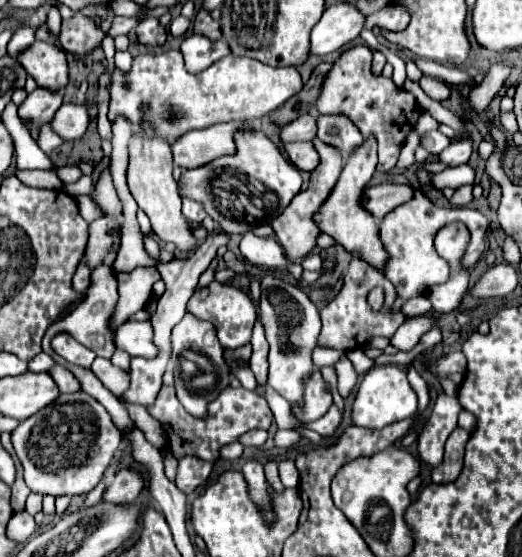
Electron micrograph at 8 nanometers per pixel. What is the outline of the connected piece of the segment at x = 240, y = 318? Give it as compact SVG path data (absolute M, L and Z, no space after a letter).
M212 281L206 287L200 287L194 293L194 297L190 297L186 309L194 317L198 317L202 321L210 321L216 327L216 333L218 333L222 347L238 349L238 347L244 347L244 345L250 343L252 327L256 323L256 307L254 307L252 299L244 291L240 291L238 287Z

